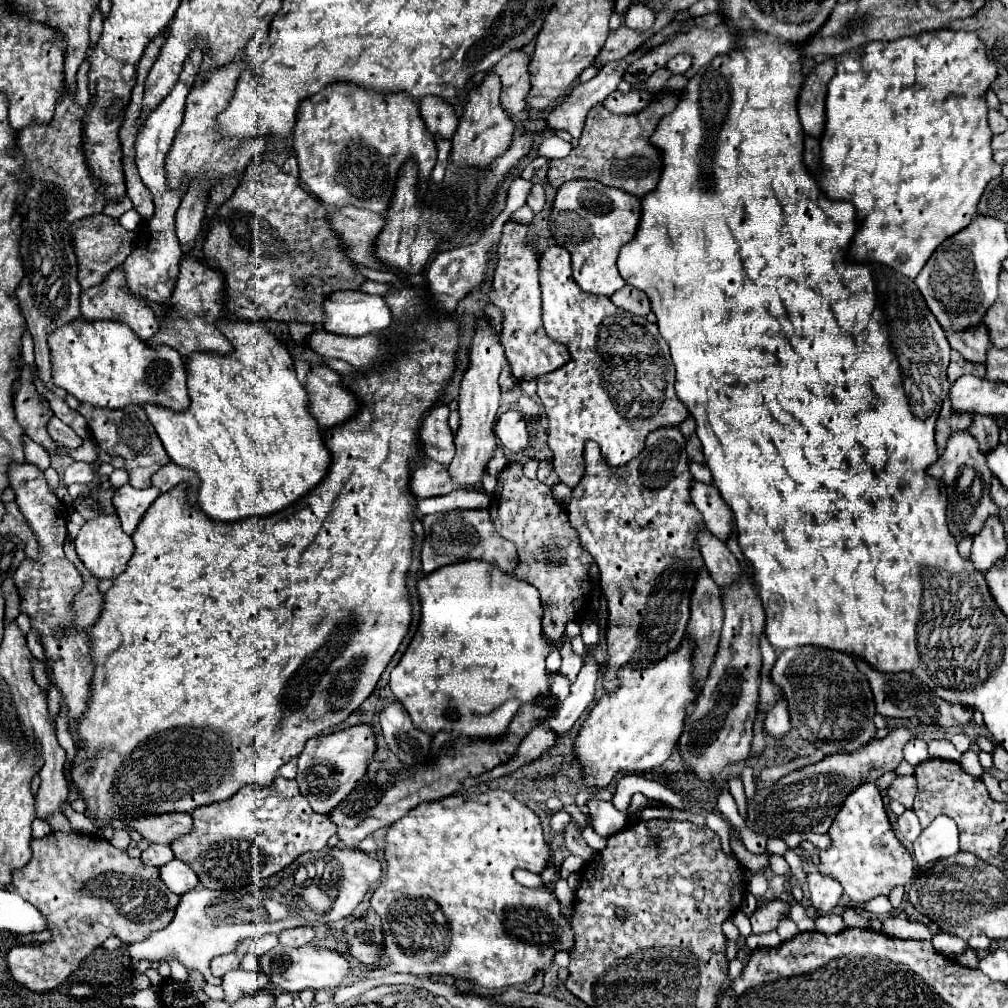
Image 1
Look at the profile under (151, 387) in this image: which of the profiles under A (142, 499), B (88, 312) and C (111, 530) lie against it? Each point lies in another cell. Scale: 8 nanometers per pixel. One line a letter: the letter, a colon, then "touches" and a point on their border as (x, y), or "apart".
A: apart
B: touches (115, 322)
C: apart

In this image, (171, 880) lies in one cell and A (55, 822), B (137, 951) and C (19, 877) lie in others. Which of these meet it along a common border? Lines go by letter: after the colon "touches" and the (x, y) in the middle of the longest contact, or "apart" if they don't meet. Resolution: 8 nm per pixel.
A: apart
B: touches (190, 889)
C: touches (166, 885)

